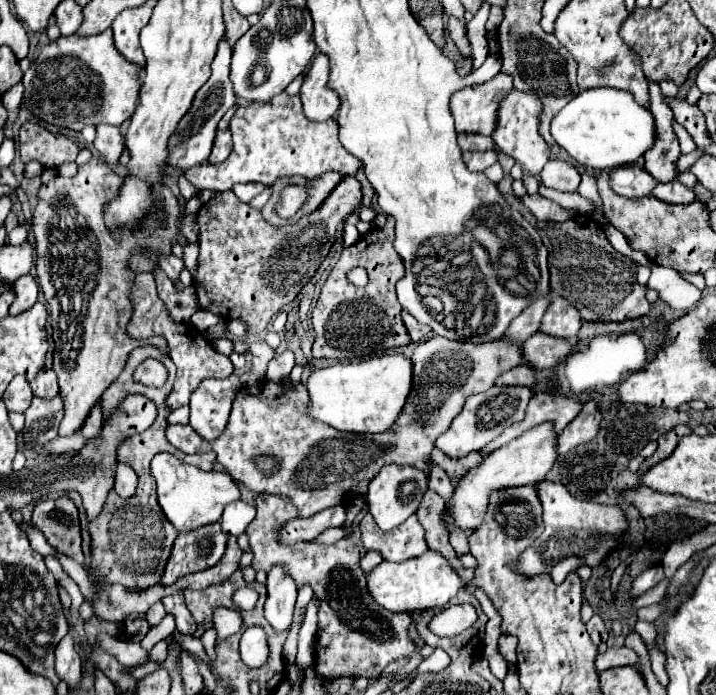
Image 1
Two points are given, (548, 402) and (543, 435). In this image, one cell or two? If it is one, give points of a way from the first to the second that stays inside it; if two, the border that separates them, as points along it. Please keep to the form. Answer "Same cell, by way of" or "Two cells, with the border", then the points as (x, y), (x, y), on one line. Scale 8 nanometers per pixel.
Two cells, with the border (484, 456), (517, 439), (526, 431), (542, 425), (542, 423), (552, 423), (554, 433), (557, 435)

